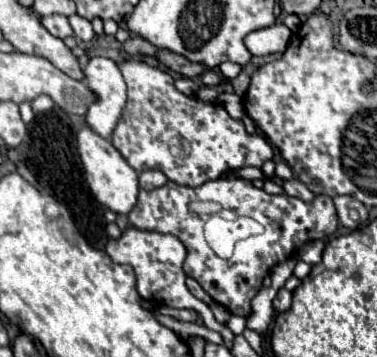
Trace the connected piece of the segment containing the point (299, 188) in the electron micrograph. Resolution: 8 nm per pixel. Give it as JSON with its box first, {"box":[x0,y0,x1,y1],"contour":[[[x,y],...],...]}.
{"box":[273,177,315,203],"contour":[[[275,177],[273,181],[277,181],[279,185],[283,185],[285,187],[285,193],[291,195],[291,197],[297,197],[297,199],[301,199],[305,203],[309,203],[309,201],[315,199],[315,195],[301,181],[297,181],[297,179],[293,179],[293,181],[281,181],[279,177]]]}

